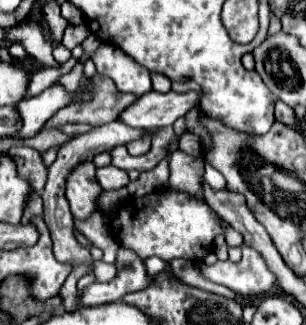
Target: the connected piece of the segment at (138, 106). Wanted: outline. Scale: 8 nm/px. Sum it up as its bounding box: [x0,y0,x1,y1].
[118,90,202,130]

